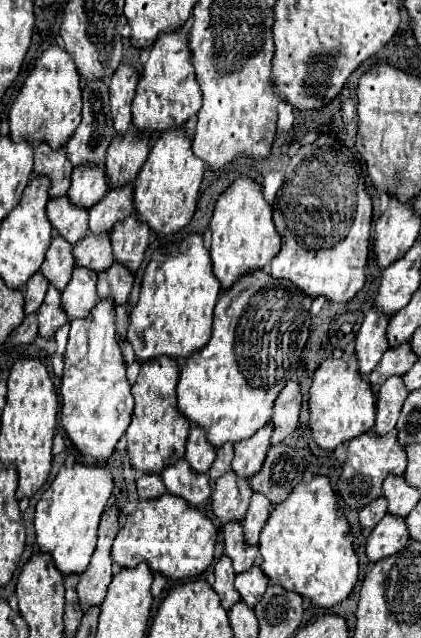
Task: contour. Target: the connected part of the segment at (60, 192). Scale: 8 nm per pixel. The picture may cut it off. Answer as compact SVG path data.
M39 143L35 147L35 165L33 173L35 175L45 175L51 179L49 185L49 197L63 197L67 195L67 189L71 185L71 163L67 159L65 149L53 151L45 143Z

